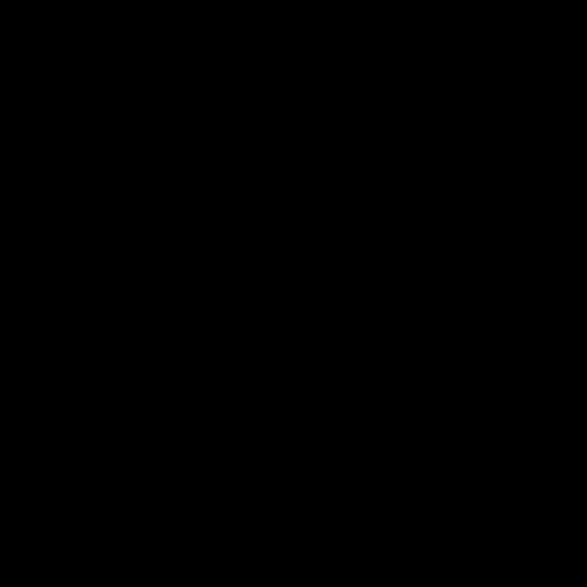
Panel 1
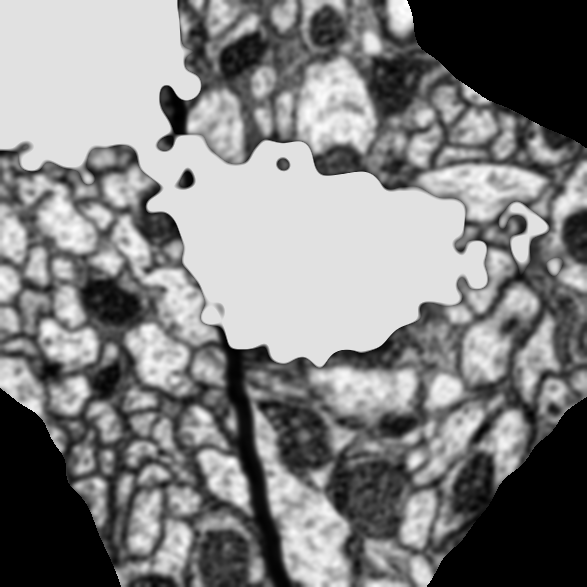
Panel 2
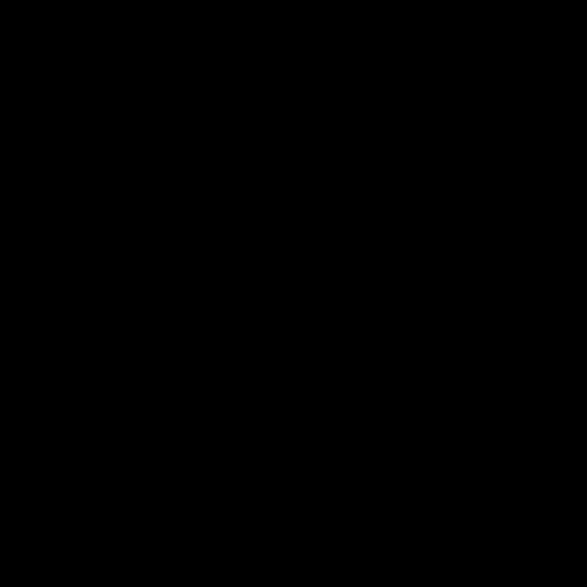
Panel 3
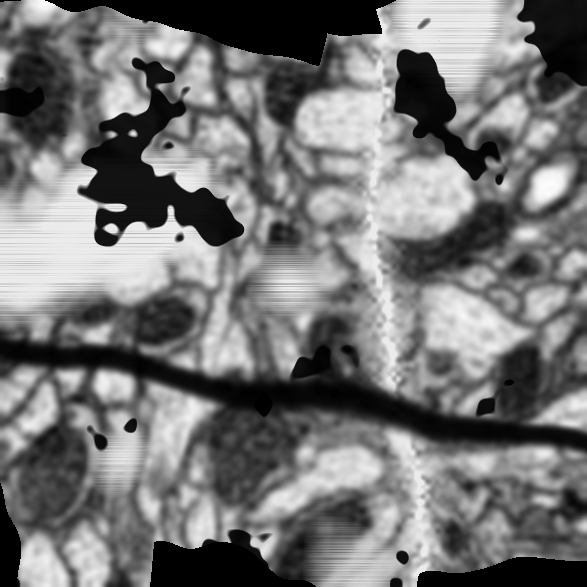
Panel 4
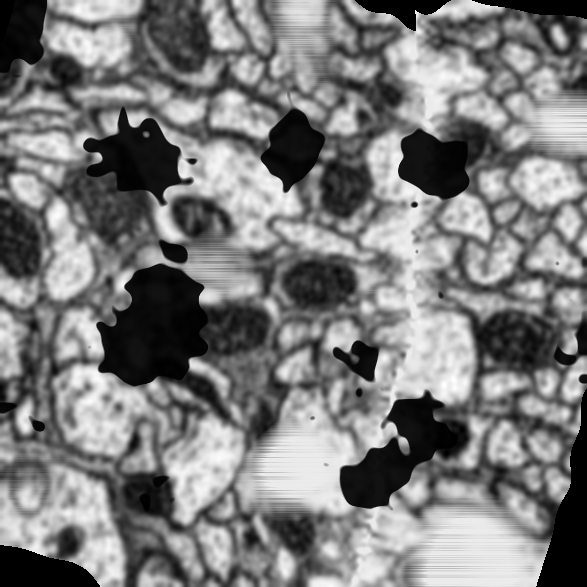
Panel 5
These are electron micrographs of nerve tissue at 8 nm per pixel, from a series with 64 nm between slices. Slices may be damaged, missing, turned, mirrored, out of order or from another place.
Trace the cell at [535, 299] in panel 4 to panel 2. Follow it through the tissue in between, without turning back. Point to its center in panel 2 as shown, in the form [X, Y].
[474, 132]

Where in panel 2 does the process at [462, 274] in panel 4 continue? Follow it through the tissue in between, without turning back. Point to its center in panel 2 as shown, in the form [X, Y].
[425, 143]

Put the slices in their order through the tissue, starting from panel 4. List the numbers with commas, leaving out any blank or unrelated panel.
4, 5, 2

